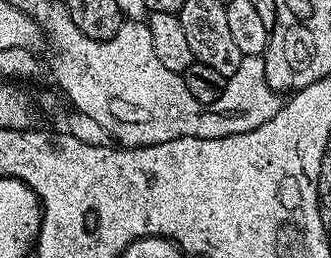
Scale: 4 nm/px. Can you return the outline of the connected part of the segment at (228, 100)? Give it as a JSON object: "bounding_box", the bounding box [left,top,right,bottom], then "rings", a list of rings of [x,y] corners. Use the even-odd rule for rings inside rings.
{"bounding_box":[175,57,283,138],"rings":[[[243,57],[241,68],[227,80],[225,92],[212,106],[202,106],[196,99],[191,102],[191,130],[175,130],[175,135],[178,138],[224,138],[249,132],[261,128],[265,120],[273,120],[283,104],[280,91],[269,88],[269,80],[265,80],[263,58]],[[219,122],[223,122],[223,130],[219,130]]]}

